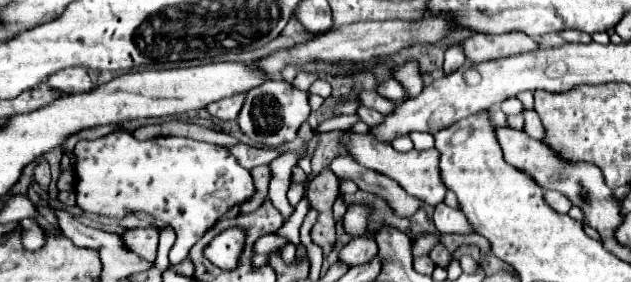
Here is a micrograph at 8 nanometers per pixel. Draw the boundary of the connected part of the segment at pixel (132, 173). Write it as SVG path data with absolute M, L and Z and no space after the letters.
M116 131L106 137L86 141L80 139L74 147L76 163L76 205L86 213L98 213L112 219L124 219L128 213L144 211L154 219L170 225L176 231L176 243L172 247L172 265L182 261L192 245L234 205L250 201L256 193L250 171L244 169L230 149L222 145L202 143L188 137L154 137L138 141L128 131Z

